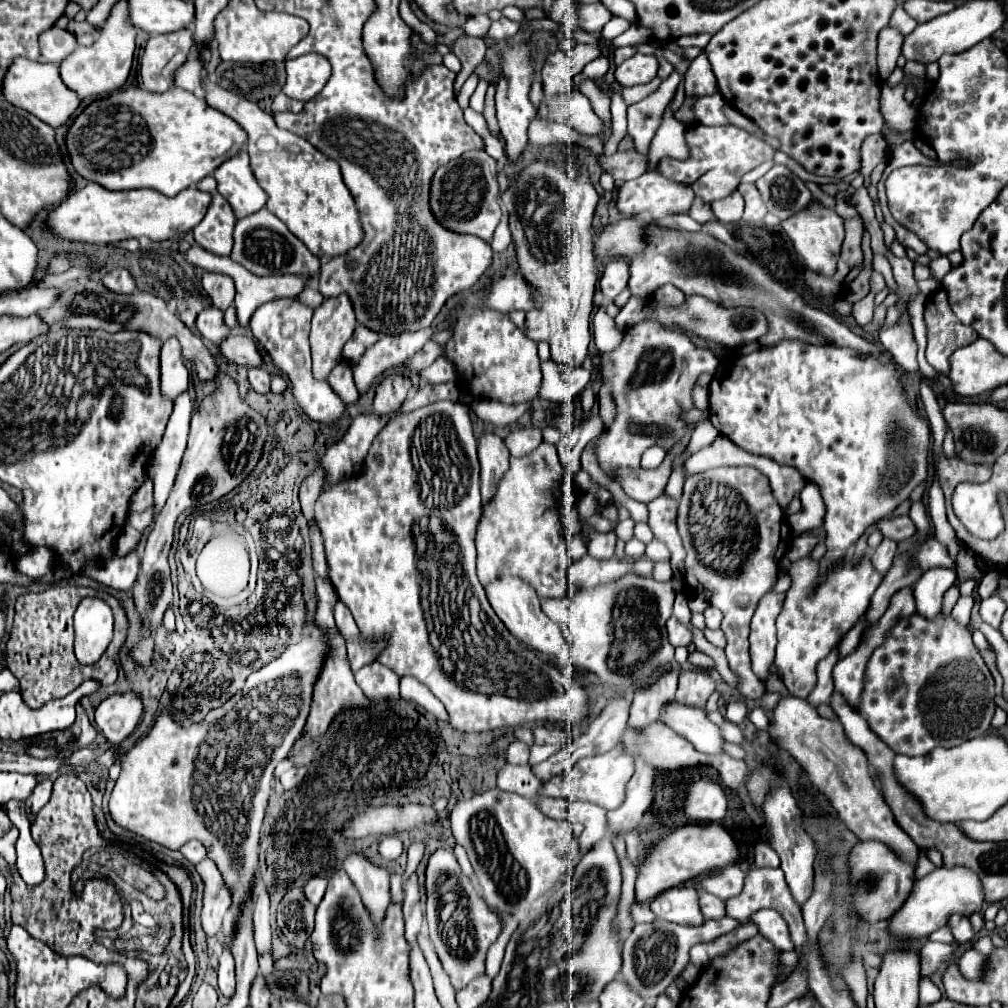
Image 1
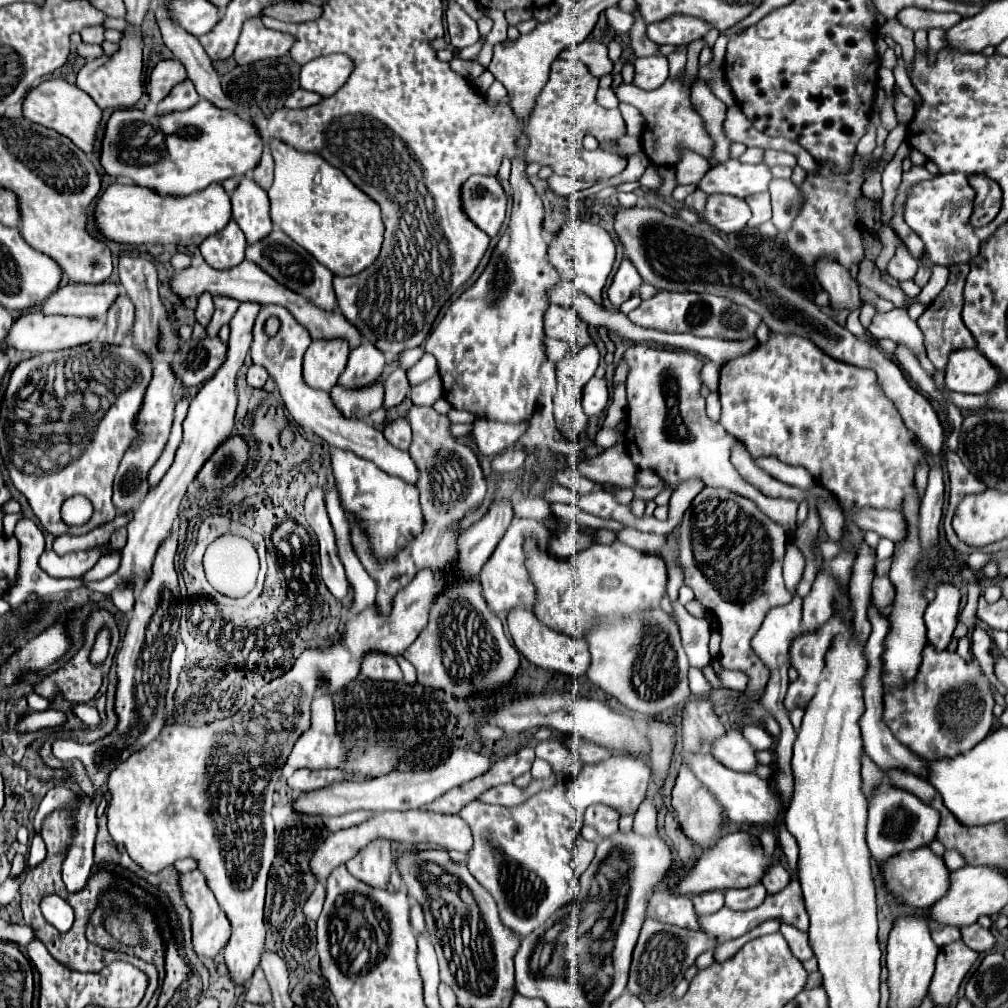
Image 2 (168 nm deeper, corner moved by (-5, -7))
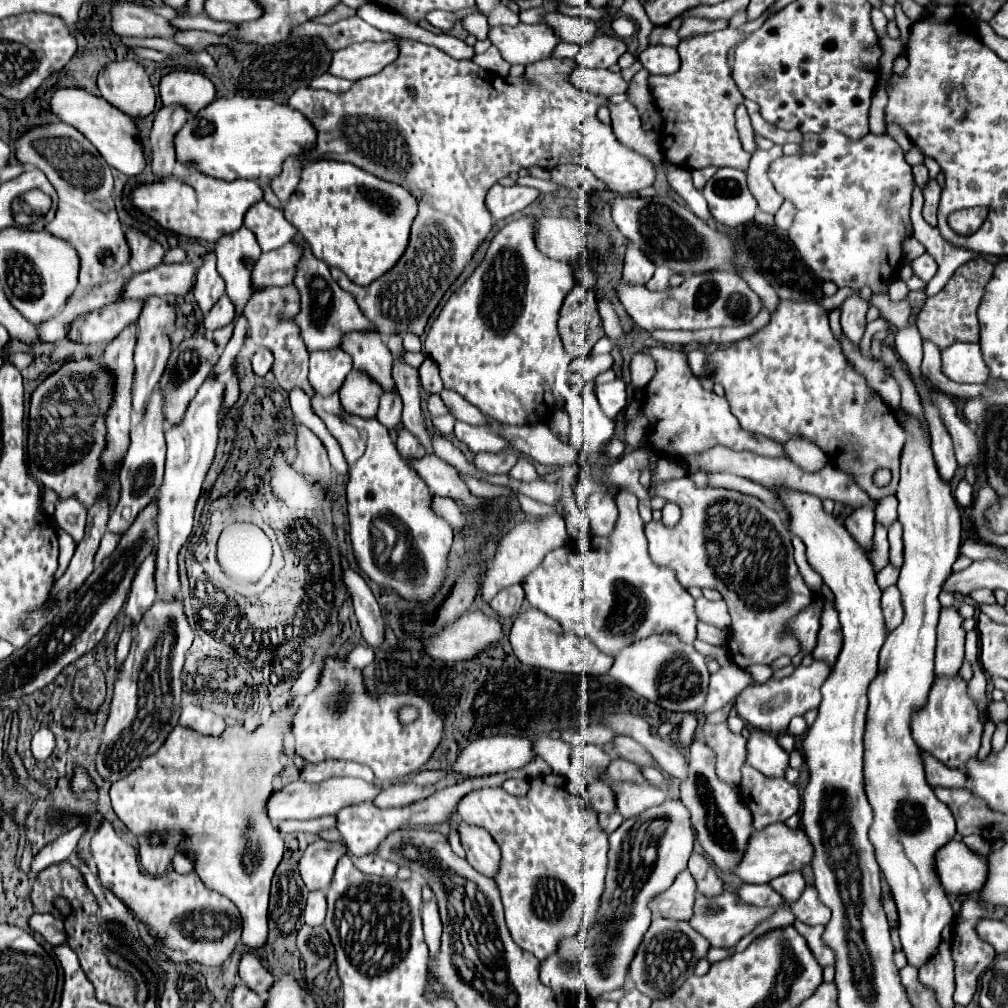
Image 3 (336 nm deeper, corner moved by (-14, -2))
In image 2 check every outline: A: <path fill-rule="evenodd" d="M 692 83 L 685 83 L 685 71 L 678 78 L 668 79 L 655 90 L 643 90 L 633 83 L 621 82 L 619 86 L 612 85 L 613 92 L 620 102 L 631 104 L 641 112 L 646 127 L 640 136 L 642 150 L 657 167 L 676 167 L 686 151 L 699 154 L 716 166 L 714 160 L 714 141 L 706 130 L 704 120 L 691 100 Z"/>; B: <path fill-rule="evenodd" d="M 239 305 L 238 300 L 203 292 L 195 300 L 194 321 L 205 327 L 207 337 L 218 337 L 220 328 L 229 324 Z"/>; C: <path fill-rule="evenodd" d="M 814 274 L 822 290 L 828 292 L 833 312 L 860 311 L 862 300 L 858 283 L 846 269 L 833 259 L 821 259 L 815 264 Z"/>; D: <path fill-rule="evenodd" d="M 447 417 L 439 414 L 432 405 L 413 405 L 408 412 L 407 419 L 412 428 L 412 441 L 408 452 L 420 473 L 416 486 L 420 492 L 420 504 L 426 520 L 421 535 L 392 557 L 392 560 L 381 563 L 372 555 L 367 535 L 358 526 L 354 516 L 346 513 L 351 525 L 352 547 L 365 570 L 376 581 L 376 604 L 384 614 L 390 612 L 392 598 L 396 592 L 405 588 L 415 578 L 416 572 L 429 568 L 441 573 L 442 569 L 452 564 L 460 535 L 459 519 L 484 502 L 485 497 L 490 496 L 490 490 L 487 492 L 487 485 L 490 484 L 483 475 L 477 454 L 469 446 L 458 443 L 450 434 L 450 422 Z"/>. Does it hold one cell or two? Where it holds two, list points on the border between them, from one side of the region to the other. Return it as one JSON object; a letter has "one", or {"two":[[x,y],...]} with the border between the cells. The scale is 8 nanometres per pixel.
{"A":"one","B":{"two":[[213,295],[213,313],[205,327]]},"C":"one","D":"one"}

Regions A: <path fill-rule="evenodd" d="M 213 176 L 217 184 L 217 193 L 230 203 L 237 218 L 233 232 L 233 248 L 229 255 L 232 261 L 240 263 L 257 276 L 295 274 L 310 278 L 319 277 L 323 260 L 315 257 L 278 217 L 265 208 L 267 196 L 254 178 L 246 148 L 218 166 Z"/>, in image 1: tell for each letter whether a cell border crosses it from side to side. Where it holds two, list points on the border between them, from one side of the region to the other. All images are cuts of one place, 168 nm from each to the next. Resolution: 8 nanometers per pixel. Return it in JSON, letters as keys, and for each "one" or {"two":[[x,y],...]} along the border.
{"A":{"two":[[264,208],[260,208],[247,216],[237,219]]}}

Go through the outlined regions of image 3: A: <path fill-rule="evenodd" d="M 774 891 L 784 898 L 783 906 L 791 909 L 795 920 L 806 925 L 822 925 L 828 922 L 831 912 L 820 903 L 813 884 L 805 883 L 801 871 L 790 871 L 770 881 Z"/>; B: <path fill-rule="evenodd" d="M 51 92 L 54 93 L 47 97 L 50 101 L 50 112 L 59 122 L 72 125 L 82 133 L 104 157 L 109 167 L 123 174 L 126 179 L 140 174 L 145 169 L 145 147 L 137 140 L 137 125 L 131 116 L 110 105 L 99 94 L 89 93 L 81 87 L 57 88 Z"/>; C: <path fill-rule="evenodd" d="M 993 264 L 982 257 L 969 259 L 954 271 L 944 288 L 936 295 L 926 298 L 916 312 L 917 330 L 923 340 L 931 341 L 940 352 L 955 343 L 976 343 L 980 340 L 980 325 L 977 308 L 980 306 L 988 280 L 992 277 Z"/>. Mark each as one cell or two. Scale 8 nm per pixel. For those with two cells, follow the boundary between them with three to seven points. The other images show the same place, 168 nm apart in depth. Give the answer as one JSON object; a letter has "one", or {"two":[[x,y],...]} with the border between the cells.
{"A":{"two":[[807,884],[795,899],[785,901]]},"B":"one","C":"one"}

